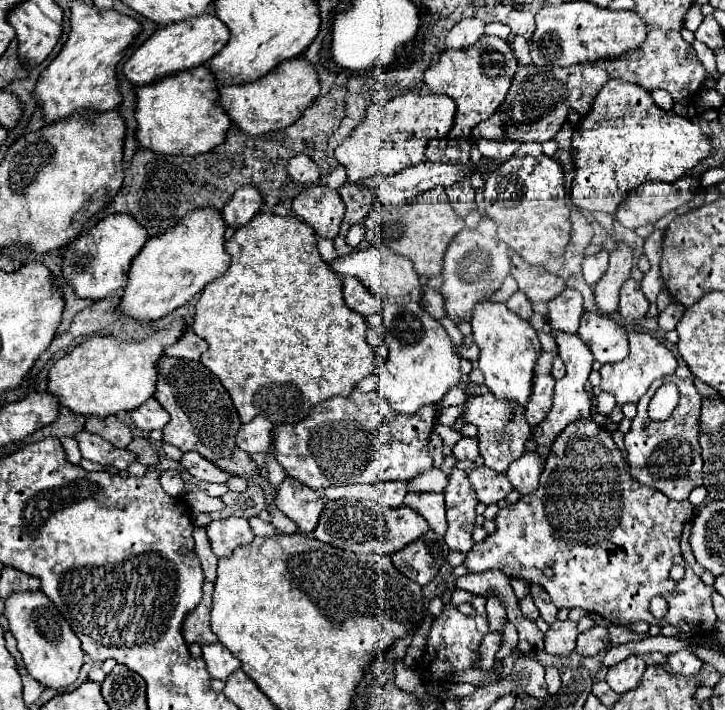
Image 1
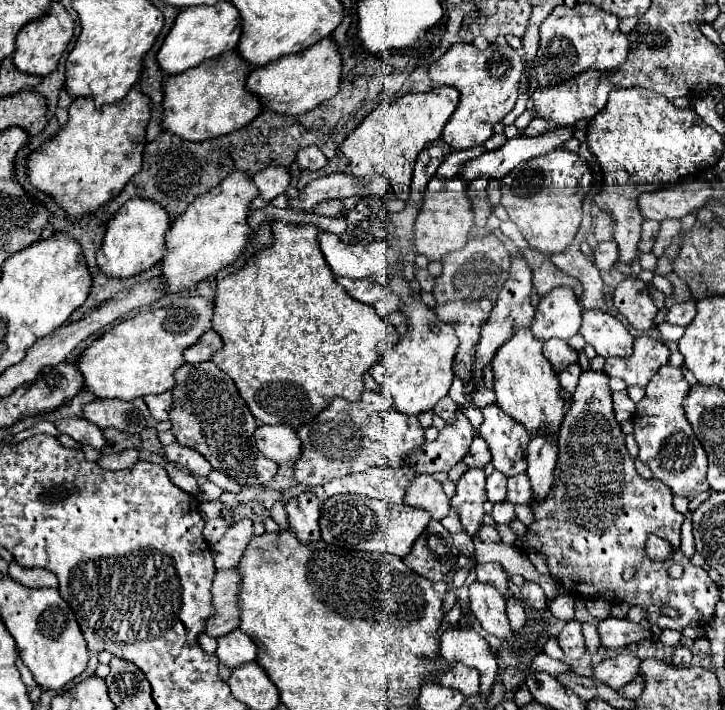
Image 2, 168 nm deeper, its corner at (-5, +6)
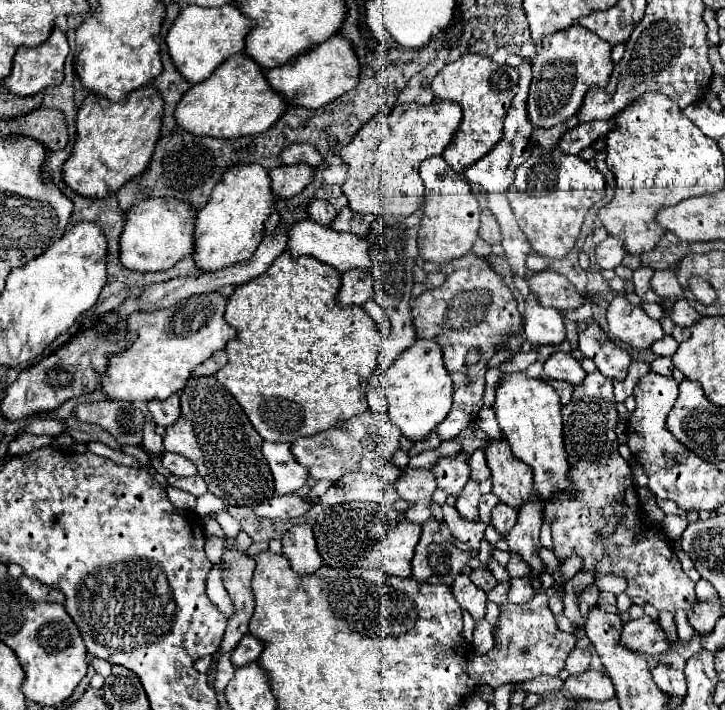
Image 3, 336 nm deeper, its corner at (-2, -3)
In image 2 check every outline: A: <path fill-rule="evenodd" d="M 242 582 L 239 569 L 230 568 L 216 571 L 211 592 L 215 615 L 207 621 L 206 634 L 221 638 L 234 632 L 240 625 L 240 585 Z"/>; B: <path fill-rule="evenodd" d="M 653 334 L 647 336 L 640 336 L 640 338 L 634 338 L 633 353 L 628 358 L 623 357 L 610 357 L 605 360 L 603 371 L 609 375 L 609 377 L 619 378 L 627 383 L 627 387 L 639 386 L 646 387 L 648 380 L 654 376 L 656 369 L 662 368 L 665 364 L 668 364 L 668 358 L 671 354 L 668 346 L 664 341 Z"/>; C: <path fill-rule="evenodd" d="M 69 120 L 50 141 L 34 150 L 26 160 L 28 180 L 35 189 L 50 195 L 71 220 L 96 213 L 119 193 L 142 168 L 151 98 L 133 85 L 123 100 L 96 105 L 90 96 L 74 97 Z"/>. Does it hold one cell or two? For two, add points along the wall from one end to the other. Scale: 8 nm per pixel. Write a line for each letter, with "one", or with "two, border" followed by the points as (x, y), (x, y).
A: one
B: one
C: one

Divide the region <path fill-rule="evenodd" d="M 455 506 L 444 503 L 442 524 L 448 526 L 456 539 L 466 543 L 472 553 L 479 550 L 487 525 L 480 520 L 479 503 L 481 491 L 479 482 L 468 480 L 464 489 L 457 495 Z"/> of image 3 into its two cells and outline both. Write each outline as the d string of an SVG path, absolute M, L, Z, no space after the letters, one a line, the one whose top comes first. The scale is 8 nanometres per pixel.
M468 480L468 483L458 493L457 497L455 507L462 518L470 522L479 521L479 503L481 499L479 482Z
M448 503L441 505L441 508L444 514L442 524L448 526L453 537L466 543L472 553L477 552L481 547L480 541L484 538L487 525L481 520L475 522L464 520L456 507Z

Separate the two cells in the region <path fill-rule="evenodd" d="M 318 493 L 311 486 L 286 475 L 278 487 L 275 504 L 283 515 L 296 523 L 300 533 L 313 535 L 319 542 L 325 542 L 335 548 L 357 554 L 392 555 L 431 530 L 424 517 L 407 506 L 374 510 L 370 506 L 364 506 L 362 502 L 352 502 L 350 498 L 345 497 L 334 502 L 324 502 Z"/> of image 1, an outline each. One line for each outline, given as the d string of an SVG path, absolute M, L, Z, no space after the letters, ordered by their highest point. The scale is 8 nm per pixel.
M286 475L278 487L275 504L283 515L296 523L300 533L311 535L325 506L318 493L311 486Z
M342 497L339 499L334 502L325 501L317 526L311 532L316 540L330 544L335 548L357 554L392 555L431 530L424 517L407 506L400 505L396 508L386 508L386 510L374 510L370 506L364 506L362 502L356 502L356 500L352 502L350 498Z

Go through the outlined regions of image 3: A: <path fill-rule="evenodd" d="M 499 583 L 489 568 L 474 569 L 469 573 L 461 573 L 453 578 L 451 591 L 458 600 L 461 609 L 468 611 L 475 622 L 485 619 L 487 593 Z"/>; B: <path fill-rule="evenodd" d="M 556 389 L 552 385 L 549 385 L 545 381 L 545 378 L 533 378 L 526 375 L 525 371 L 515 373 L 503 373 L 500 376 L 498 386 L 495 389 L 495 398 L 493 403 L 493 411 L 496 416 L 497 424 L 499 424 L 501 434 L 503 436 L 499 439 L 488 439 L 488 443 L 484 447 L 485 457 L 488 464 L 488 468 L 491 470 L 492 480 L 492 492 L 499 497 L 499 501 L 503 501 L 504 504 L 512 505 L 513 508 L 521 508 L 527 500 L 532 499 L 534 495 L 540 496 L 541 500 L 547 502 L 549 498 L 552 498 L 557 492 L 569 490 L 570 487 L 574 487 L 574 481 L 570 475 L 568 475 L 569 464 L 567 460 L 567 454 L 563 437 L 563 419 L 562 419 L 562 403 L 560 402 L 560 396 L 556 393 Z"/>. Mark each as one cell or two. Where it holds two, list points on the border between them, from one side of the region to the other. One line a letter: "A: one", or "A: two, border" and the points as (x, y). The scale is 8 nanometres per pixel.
A: two, border (468, 573), (468, 577), (486, 594)
B: two, border (503, 435), (512, 453), (532, 470), (532, 487), (536, 494)

